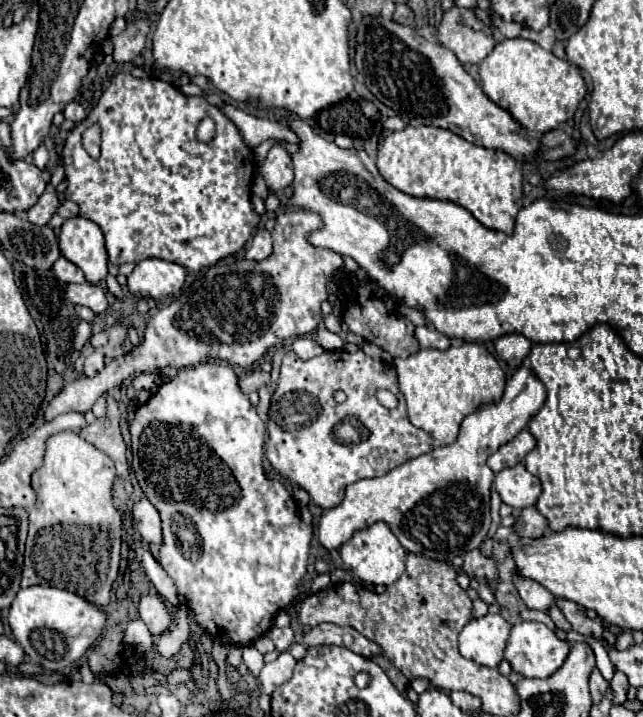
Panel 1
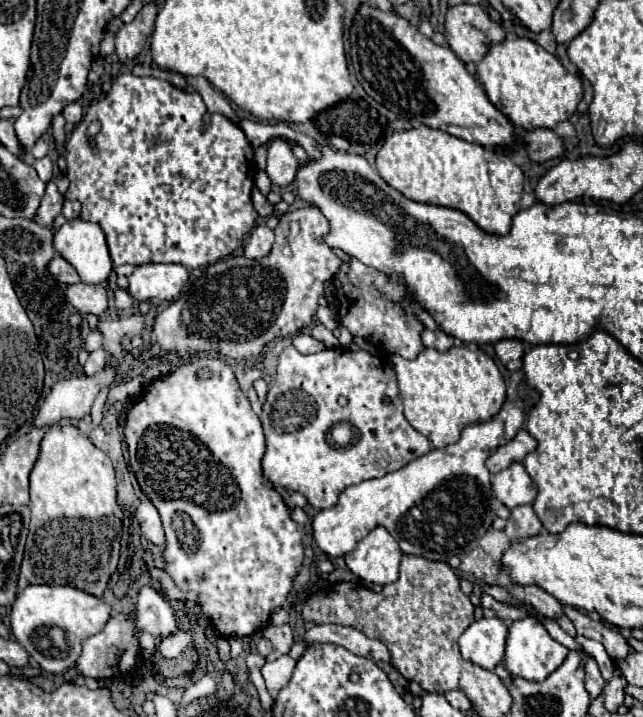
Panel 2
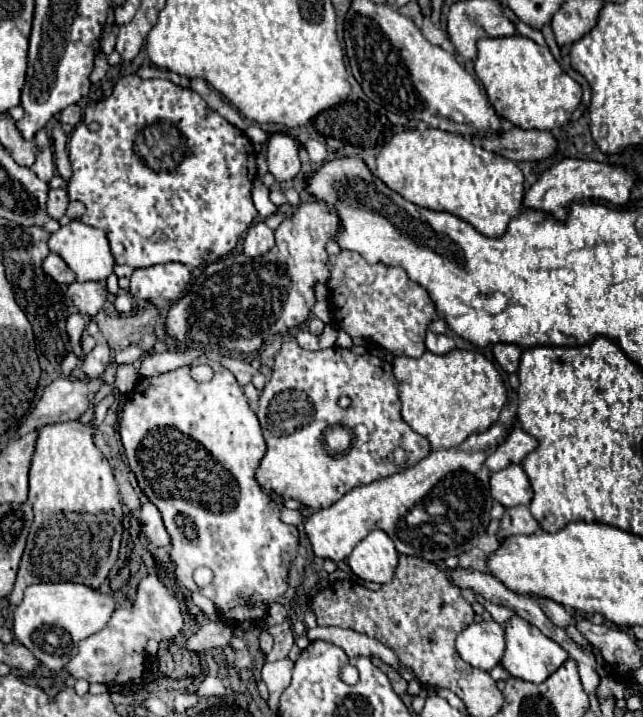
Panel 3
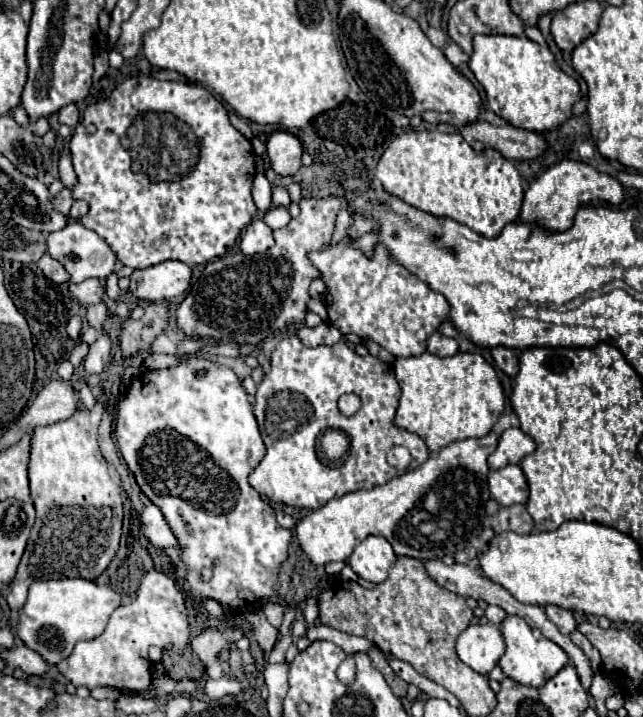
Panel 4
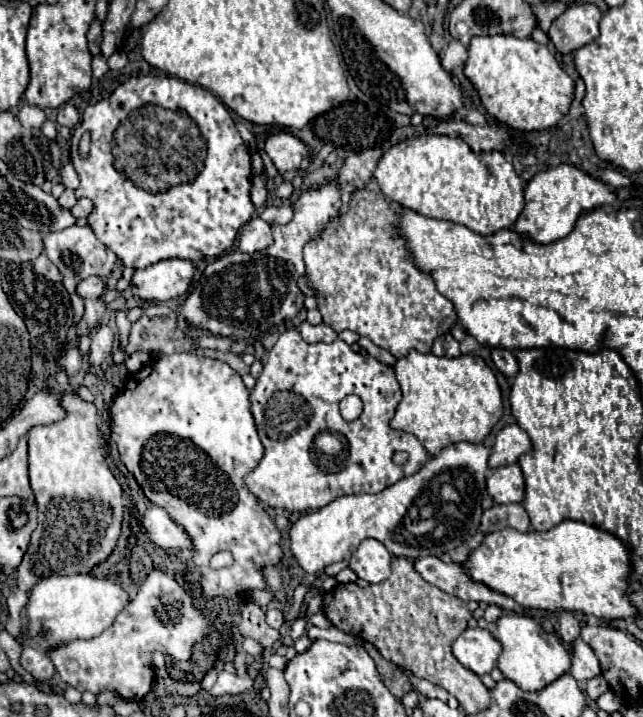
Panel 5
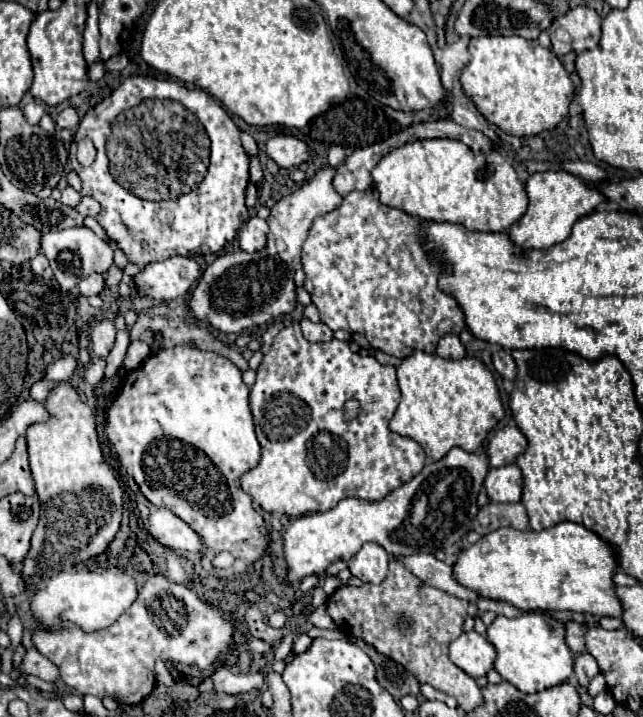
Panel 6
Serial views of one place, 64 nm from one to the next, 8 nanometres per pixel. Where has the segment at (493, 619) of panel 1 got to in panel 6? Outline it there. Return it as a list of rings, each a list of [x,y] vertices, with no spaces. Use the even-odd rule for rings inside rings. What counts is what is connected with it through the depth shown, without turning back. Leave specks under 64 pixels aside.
[[[464,632],[450,644],[450,660],[474,678],[486,676],[494,668],[496,648],[484,634]]]

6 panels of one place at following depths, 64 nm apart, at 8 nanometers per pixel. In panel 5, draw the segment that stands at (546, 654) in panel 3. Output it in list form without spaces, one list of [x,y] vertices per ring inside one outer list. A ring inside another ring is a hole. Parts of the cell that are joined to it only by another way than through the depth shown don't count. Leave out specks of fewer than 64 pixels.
[[[504,614],[496,626],[494,636],[502,644],[502,654],[498,658],[498,668],[502,674],[518,684],[522,690],[538,692],[550,682],[554,682],[558,676],[566,674],[570,670],[570,652],[560,644],[556,636],[546,634],[532,618],[520,616],[520,614]]]

